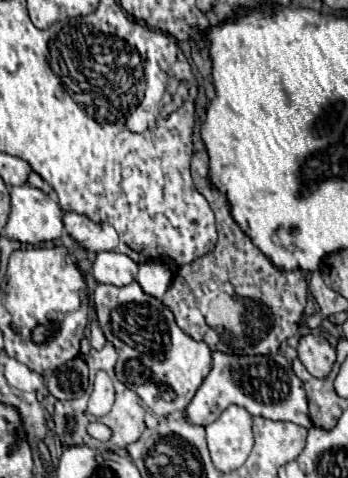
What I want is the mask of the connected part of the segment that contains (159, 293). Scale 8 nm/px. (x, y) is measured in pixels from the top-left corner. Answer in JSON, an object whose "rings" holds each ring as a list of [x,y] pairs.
{"rings":[[[141,263],[137,281],[143,287],[145,293],[161,299],[173,279],[173,271],[167,267],[167,263]]]}

